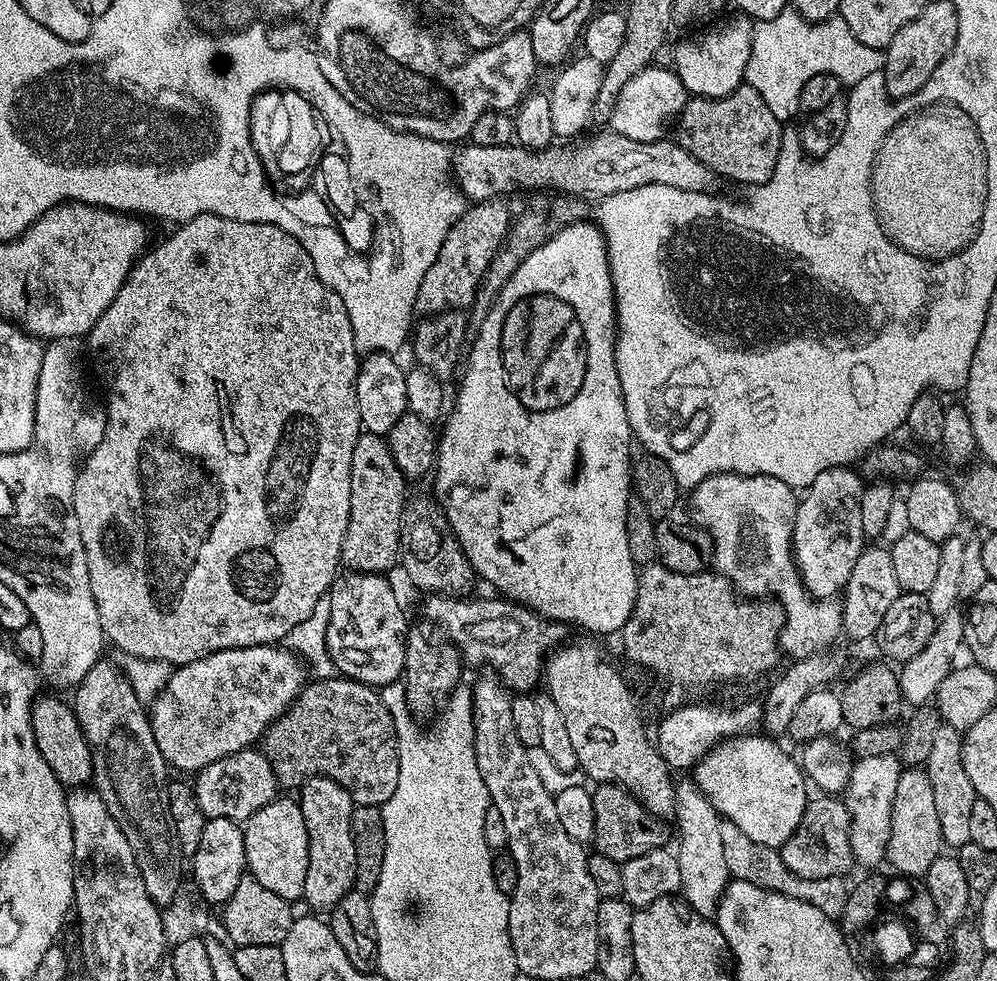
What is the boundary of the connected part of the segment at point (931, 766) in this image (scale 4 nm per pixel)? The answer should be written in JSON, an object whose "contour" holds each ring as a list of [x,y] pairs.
{"contour":[[[941,723],[935,734],[926,765],[930,786],[934,790],[934,802],[938,809],[938,826],[942,826],[942,838],[949,849],[960,848],[963,844],[969,843],[970,813],[974,802],[978,799],[974,782],[970,782],[966,774],[966,766],[962,762],[963,745],[964,737],[961,729]]]}

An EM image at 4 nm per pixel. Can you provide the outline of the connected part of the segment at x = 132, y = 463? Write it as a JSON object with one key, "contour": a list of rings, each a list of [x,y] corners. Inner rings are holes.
{"contour":[[[198,214],[187,220],[185,224],[179,225],[175,231],[173,236],[166,237],[153,252],[145,251],[133,264],[132,273],[118,290],[114,302],[106,306],[102,318],[98,318],[98,322],[86,337],[88,348],[92,351],[93,358],[104,367],[104,372],[112,383],[112,389],[108,392],[108,404],[106,403],[108,421],[106,430],[102,434],[102,442],[98,442],[98,446],[94,446],[94,450],[79,465],[72,495],[82,546],[86,550],[86,570],[90,574],[90,586],[94,594],[94,602],[98,606],[107,643],[111,647],[113,644],[114,647],[121,648],[121,653],[129,656],[141,656],[147,660],[164,660],[170,666],[189,664],[215,652],[231,648],[249,648],[259,644],[275,645],[287,638],[290,630],[294,630],[294,626],[306,622],[306,618],[314,614],[314,606],[318,606],[318,602],[325,599],[341,567],[342,538],[346,534],[346,522],[350,518],[350,458],[354,458],[354,442],[358,442],[362,431],[356,401],[356,375],[360,369],[362,356],[356,350],[354,330],[350,326],[350,314],[346,314],[346,306],[342,306],[342,298],[338,298],[336,291],[327,288],[322,278],[318,278],[316,263],[310,258],[302,242],[298,242],[296,236],[282,230],[277,224],[238,222],[230,218],[222,218],[218,214]]]}

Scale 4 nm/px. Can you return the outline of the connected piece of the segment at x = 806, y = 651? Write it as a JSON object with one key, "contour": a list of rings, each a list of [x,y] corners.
{"contour":[[[719,472],[710,478],[706,478],[702,482],[698,482],[698,486],[691,489],[688,500],[688,508],[692,511],[690,516],[691,523],[696,524],[702,530],[706,530],[706,534],[710,534],[712,539],[712,563],[711,567],[720,575],[724,576],[732,583],[732,587],[740,593],[744,598],[775,598],[779,600],[782,610],[784,611],[784,625],[780,631],[780,650],[785,657],[792,660],[801,660],[810,654],[818,654],[819,652],[831,649],[836,639],[841,639],[844,623],[842,622],[843,607],[841,601],[836,598],[813,598],[804,586],[804,580],[800,577],[800,571],[796,569],[796,559],[792,556],[792,531],[794,530],[794,522],[796,521],[796,505],[798,503],[797,493],[786,482],[782,482],[773,476],[747,476],[746,474],[738,474],[737,472]]]}

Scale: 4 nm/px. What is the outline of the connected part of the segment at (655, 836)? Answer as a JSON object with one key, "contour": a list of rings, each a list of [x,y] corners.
{"contour":[[[597,783],[591,789],[591,794],[594,806],[594,834],[591,843],[595,851],[606,854],[606,858],[614,858],[614,862],[622,865],[630,858],[650,854],[650,850],[658,850],[669,843],[668,828],[664,825],[667,823],[646,810],[646,806],[631,796],[621,784]]]}

